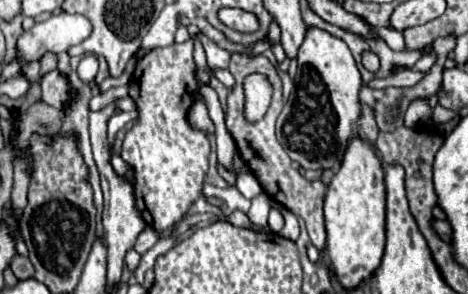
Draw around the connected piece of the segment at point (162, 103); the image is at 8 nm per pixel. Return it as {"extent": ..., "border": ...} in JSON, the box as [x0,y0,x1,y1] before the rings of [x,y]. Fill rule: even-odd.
{"extent":[122,40,208,230],"border":[[[194,40],[150,50],[138,60],[136,76],[138,78],[130,86],[130,96],[134,98],[140,116],[124,138],[122,158],[134,168],[136,208],[142,212],[142,218],[154,230],[168,230],[184,218],[184,212],[188,212],[202,194],[208,170],[208,138],[204,132],[194,130],[186,120],[186,112],[198,92]]]}

